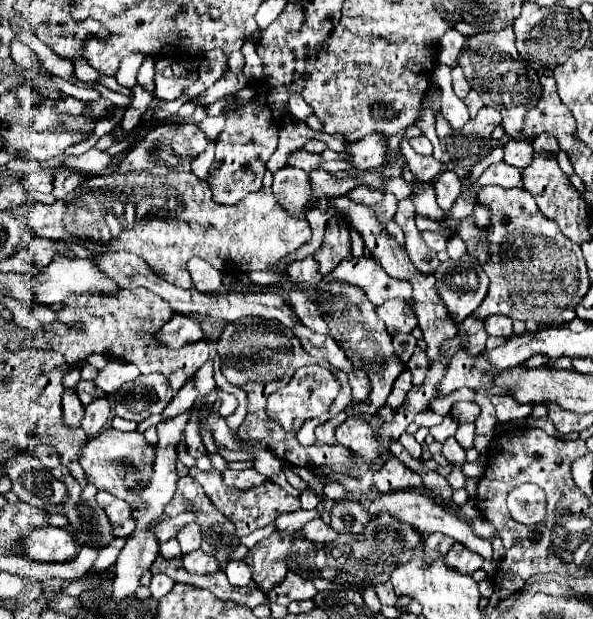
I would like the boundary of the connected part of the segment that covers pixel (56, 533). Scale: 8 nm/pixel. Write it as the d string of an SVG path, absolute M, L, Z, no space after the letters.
M47 527L35 529L29 539L17 547L17 551L27 553L39 563L67 563L79 553L79 543L67 529Z

